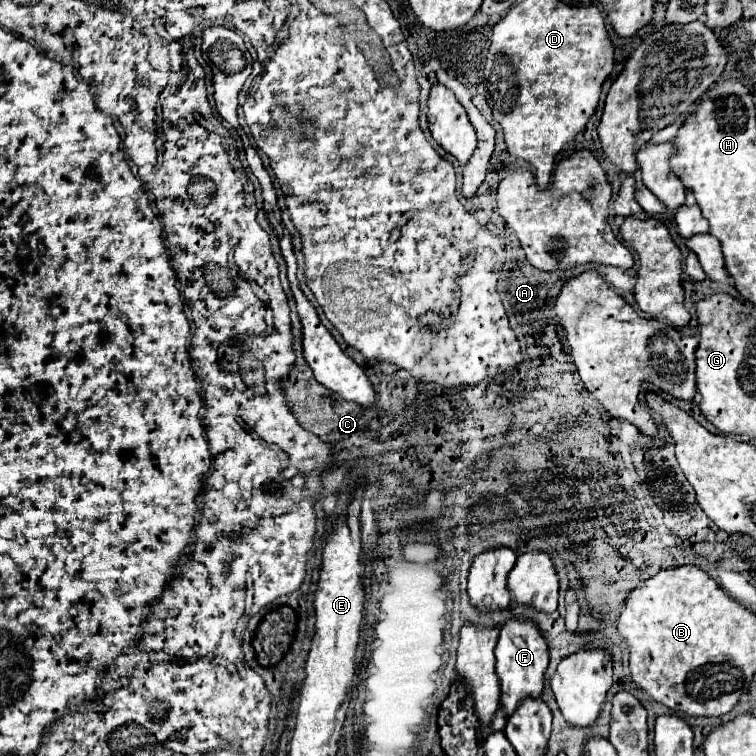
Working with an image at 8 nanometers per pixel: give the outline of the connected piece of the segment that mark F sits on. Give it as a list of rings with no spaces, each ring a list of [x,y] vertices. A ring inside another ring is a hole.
[[[512,619],[508,621],[496,645],[496,673],[502,683],[500,705],[506,715],[514,713],[524,697],[540,697],[544,687],[544,671],[548,667],[548,643],[534,621]]]

